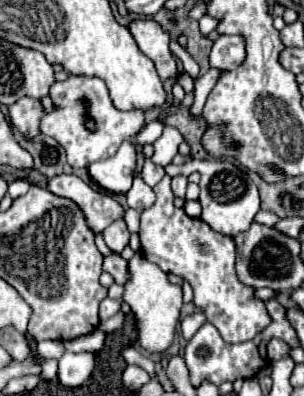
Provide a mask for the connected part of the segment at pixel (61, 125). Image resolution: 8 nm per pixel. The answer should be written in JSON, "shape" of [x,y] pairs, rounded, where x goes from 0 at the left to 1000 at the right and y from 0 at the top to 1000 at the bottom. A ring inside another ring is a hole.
{"shape":[[[230,192],[211,207],[184,207],[164,222],[164,247],[178,258],[178,278],[138,298],[132,328],[171,343],[211,379],[217,404],[237,424],[289,424],[316,404],[362,399],[401,354],[441,348],[474,318],[474,283],[395,283],[355,247],[316,247],[316,197],[289,192]],[[289,293],[309,308],[309,323],[289,318]]]}

